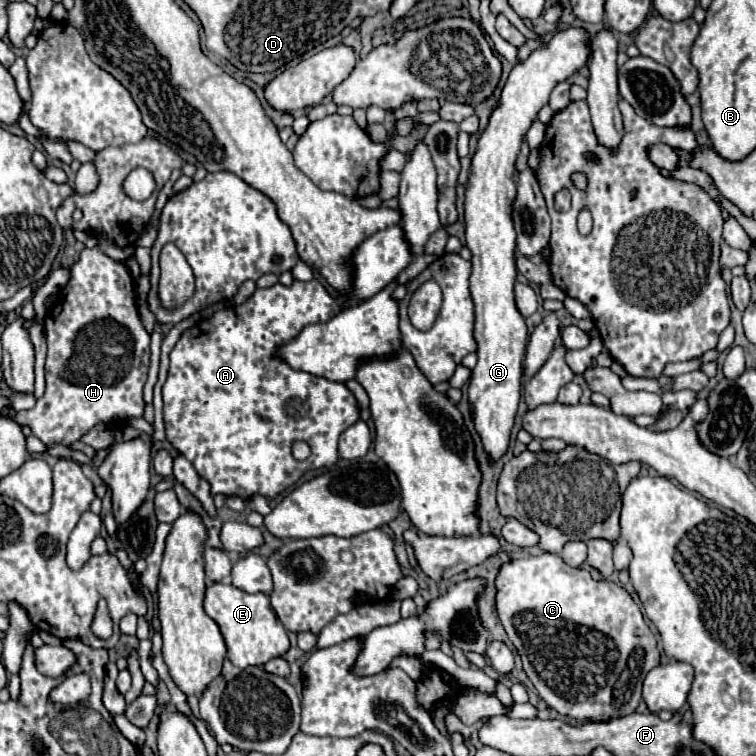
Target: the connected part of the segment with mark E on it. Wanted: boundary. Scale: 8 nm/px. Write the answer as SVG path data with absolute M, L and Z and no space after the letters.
M212 584L206 588L204 610L218 624L228 648L228 660L238 668L262 666L268 660L286 654L290 648L286 628L272 610L268 594L240 592L238 588L232 588L232 584Z

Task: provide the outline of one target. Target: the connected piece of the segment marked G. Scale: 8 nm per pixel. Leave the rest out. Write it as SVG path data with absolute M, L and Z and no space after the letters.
M564 28L558 30L540 50L534 50L524 62L518 62L500 94L498 106L492 110L488 128L478 138L478 148L472 156L470 176L466 184L466 198L464 198L464 222L466 222L466 246L472 252L472 276L470 276L470 294L474 300L474 338L478 342L478 362L472 370L470 386L468 386L468 404L474 416L474 428L482 438L484 452L490 462L500 460L510 444L510 432L514 426L514 416L520 402L522 390L522 360L528 342L528 330L522 314L514 302L514 282L516 282L516 232L512 224L512 202L516 198L516 184L514 184L514 170L516 158L520 154L520 146L524 134L538 118L538 112L544 104L548 104L548 96L556 84L568 80L574 72L578 72L590 60L590 34L584 28Z

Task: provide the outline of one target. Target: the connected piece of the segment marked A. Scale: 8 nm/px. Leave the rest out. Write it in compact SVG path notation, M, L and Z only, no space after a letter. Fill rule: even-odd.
M316 278L310 282L294 280L292 286L274 284L270 288L258 288L242 306L220 310L210 320L182 334L170 352L168 380L162 388L166 438L210 482L212 494L238 494L244 498L262 494L274 498L294 486L304 472L336 464L340 434L360 418L356 398L344 384L332 384L306 372L292 372L288 364L272 360L268 352L276 344L292 340L304 324L316 324L336 316L342 310L342 300L344 296L332 298ZM294 440L306 440L312 448L312 454L304 462L292 458L290 446Z

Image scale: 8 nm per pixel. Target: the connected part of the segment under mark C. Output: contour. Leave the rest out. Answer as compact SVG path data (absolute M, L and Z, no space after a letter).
M546 552L502 564L494 586L498 618L522 658L524 672L548 708L580 724L628 716L638 708L644 676L660 664L660 654L636 602L620 584L592 580L584 568L572 568L560 556Z

